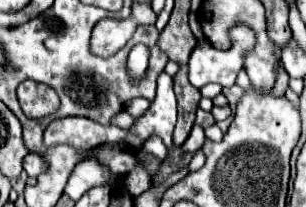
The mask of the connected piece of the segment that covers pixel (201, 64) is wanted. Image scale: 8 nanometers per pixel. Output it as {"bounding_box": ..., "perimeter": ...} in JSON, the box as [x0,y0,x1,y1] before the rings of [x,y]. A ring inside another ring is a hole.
{"bounding_box":[188,25,253,87],"perimeter":[[[235,25],[230,31],[232,46],[229,51],[215,49],[209,41],[201,40],[193,49],[193,61],[188,62],[188,78],[195,87],[207,83],[219,83],[231,87],[237,79],[237,73],[243,69],[245,51],[253,45],[253,31],[245,25]]]}

